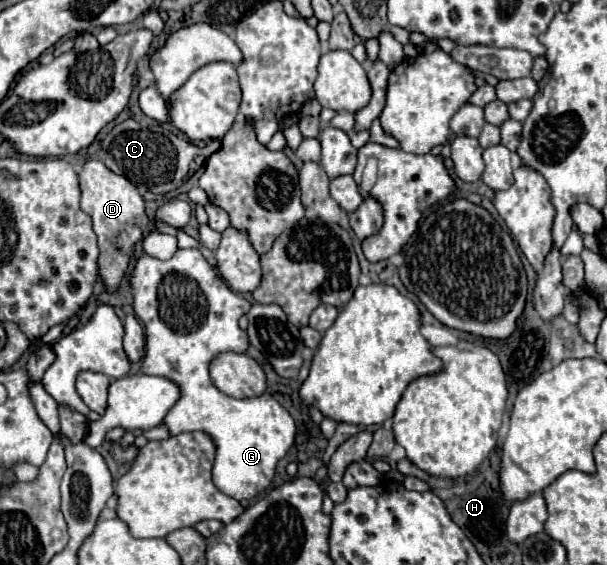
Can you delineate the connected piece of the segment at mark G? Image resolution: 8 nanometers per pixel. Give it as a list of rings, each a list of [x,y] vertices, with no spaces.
[[[178,249],[174,257],[166,261],[142,253],[142,257],[136,261],[134,267],[132,291],[134,291],[134,313],[144,323],[146,329],[146,355],[142,359],[142,371],[146,375],[162,375],[166,379],[172,379],[174,383],[178,383],[182,391],[180,401],[170,409],[170,413],[164,419],[166,427],[170,429],[170,435],[178,435],[186,431],[202,431],[210,435],[210,439],[216,445],[212,481],[228,497],[242,501],[242,499],[254,499],[256,495],[264,493],[274,479],[278,461],[288,453],[294,443],[294,435],[296,435],[294,419],[272,395],[260,395],[254,399],[234,399],[218,391],[210,379],[210,363],[220,353],[226,351],[246,353],[248,335],[238,327],[238,319],[248,313],[250,303],[244,297],[236,295],[212,271],[212,267],[208,265],[208,261],[198,249]]]

